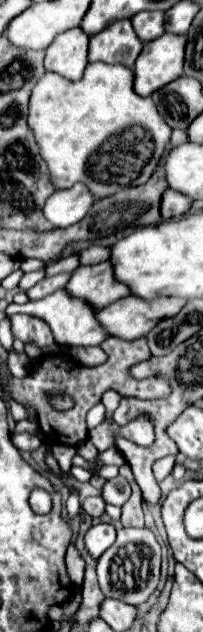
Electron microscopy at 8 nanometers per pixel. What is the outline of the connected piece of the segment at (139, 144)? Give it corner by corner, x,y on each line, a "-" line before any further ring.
92,62
86,66
86,72
80,80
72,82
72,80
64,80
64,76
58,76
54,72
48,72
42,80
38,80
38,84
34,86
32,90
32,96
30,96
30,128
34,128
34,136
38,140
38,146
42,148
42,158
46,160
48,168
50,168
50,178
54,180
54,186
56,188
70,188
74,186
76,182
82,182
86,184
94,196
98,198
106,198
106,196
112,196
114,192
122,190
122,188
128,188
128,186
140,186
140,184
146,184
146,180
152,176
154,168
158,166
158,160
162,158
162,152
164,148
168,146
170,142
170,134
172,134
172,128
162,120
162,116
158,116
158,110
154,108
154,102
152,98
142,98
134,92
134,72
132,68
126,68
122,64
104,64
104,62

